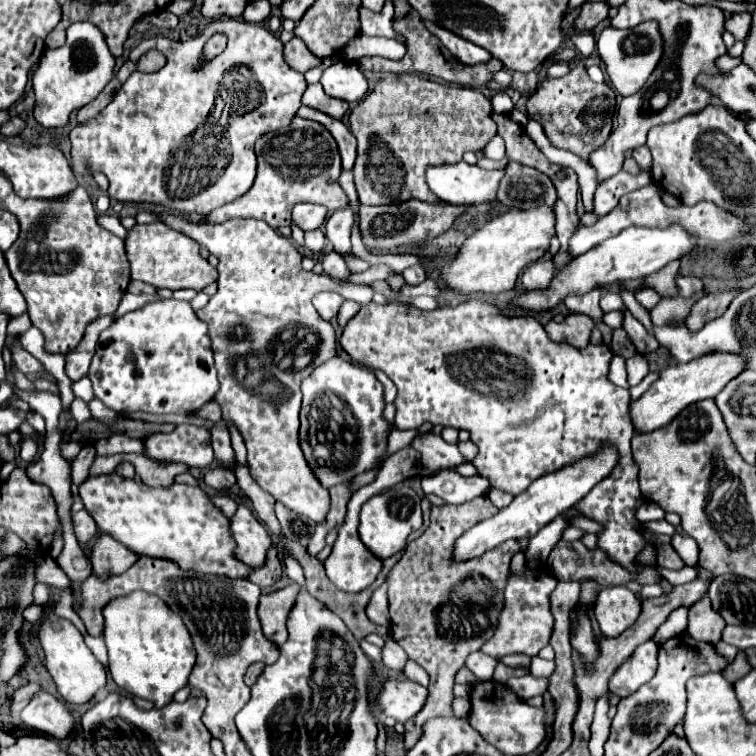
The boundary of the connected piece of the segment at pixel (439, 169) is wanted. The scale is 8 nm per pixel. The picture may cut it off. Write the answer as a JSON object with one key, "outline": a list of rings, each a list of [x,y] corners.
{"outline":[[[467,162],[427,168],[429,190],[451,204],[483,204],[495,198],[503,170],[481,170]]]}

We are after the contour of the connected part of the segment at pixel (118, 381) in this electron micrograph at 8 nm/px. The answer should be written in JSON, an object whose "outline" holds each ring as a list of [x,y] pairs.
{"outline":[[[159,300],[119,316],[107,330],[99,334],[89,378],[93,382],[95,396],[117,414],[125,410],[151,414],[191,414],[197,412],[203,404],[211,402],[219,390],[209,328],[195,316],[187,302],[179,300]]]}

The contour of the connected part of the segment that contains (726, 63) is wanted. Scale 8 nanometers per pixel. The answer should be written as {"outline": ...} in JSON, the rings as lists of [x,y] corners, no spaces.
{"outline":[[[724,54],[716,60],[716,65],[719,67],[722,73],[730,72],[735,66],[738,66],[741,62],[740,57],[732,58],[729,54]]]}

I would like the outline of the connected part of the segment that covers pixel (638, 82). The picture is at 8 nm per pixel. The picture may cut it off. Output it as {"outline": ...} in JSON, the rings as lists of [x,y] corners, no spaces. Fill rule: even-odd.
{"outline":[[[647,20],[631,30],[619,30],[619,28],[603,28],[603,32],[599,34],[599,56],[607,68],[607,74],[613,82],[613,86],[617,88],[617,92],[621,96],[631,96],[635,94],[639,88],[643,88],[643,84],[647,82],[649,74],[655,70],[655,66],[659,64],[661,56],[663,56],[663,36],[659,32],[659,24],[655,20]],[[633,46],[635,52],[627,54],[625,48]]]}

